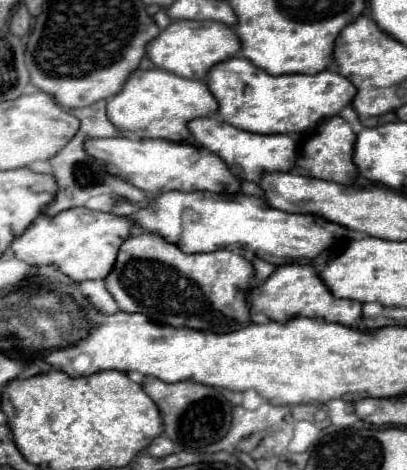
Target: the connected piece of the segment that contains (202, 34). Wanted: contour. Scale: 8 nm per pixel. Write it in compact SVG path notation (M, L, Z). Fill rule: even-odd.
M172 21L158 37L146 43L146 55L150 61L164 71L176 73L186 79L204 79L206 69L214 67L226 57L234 57L240 51L236 33L218 21Z

